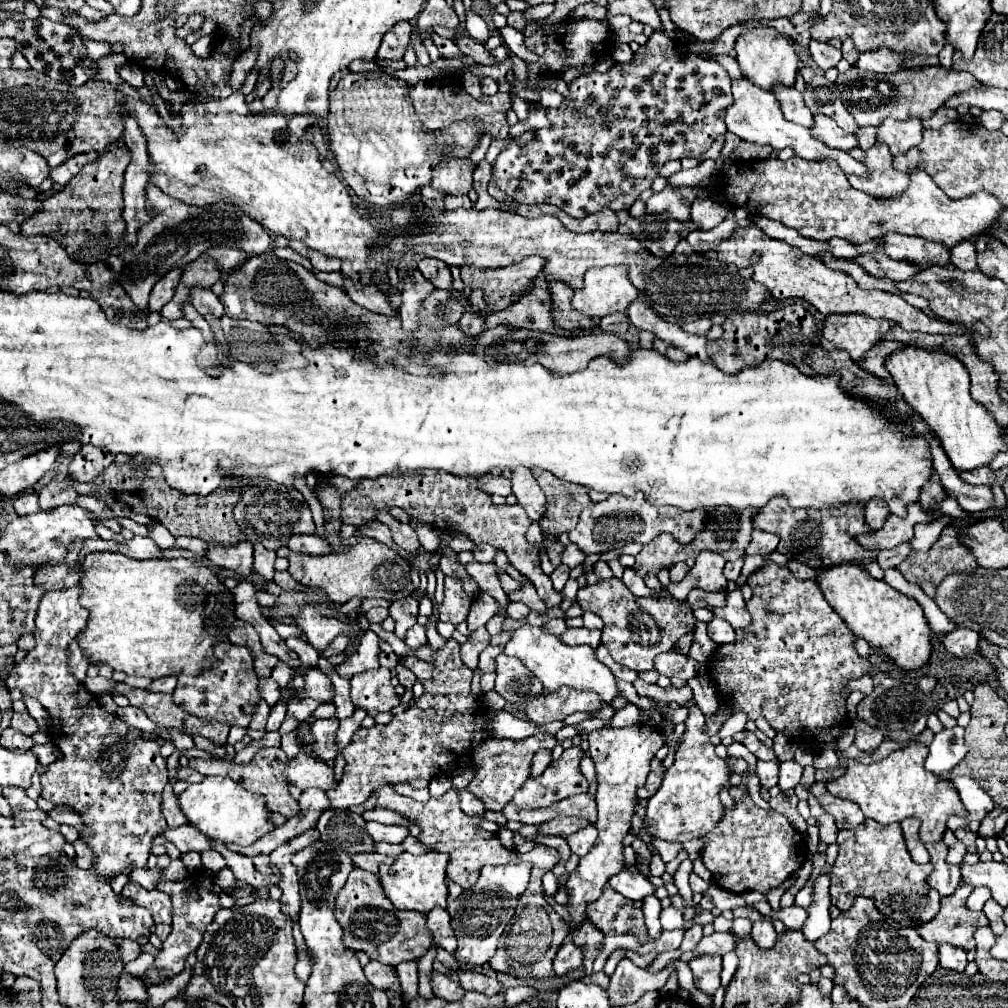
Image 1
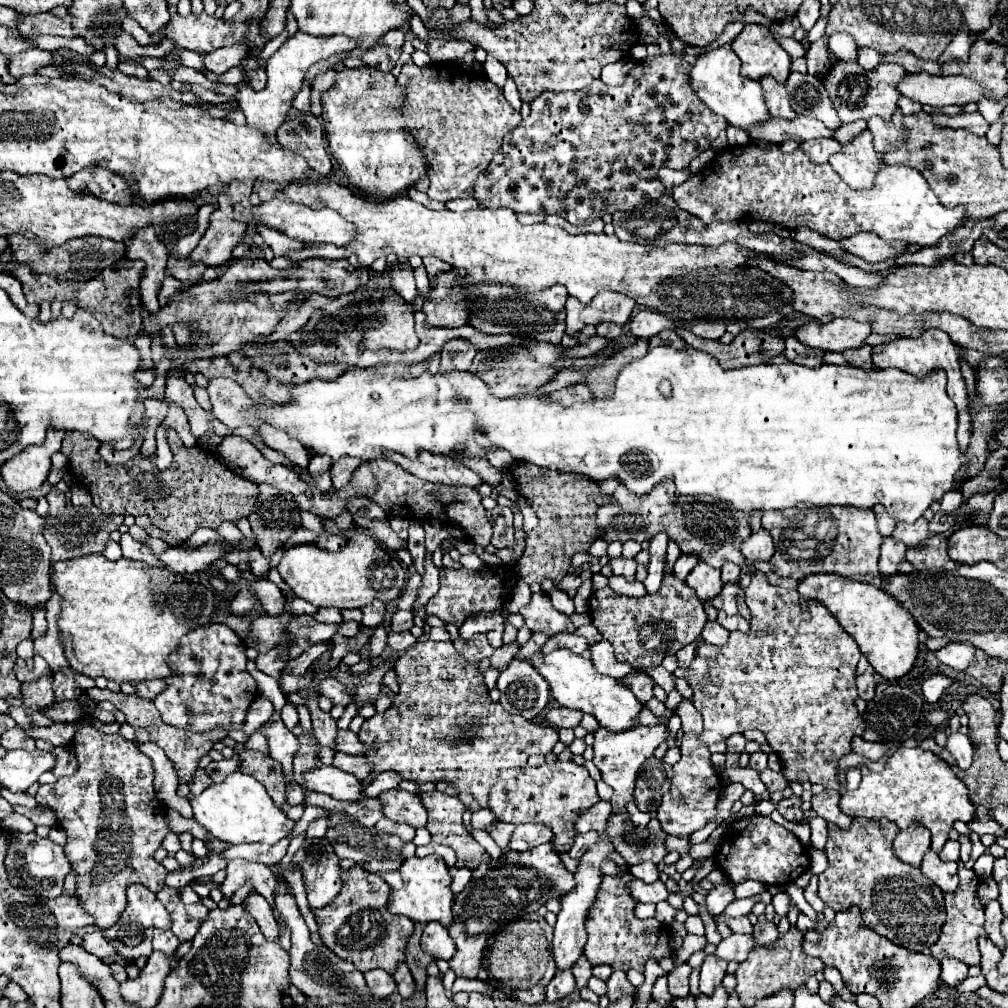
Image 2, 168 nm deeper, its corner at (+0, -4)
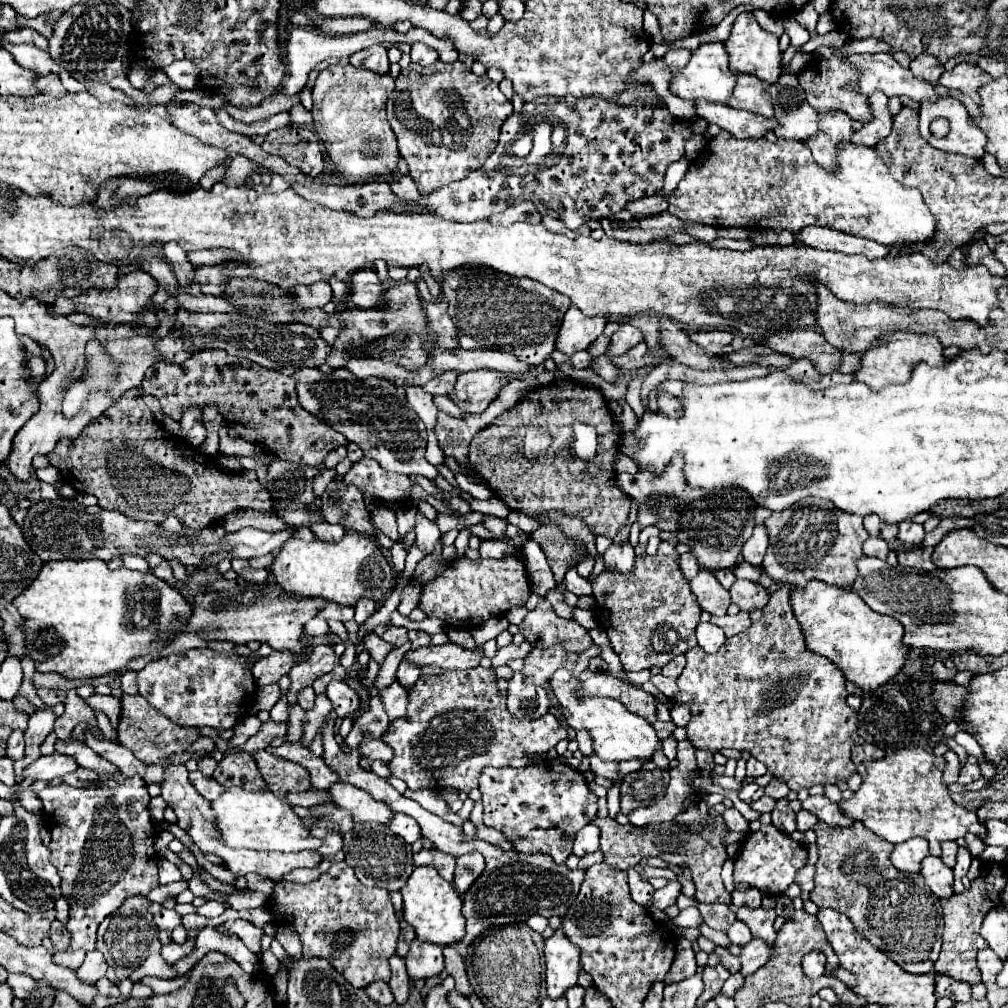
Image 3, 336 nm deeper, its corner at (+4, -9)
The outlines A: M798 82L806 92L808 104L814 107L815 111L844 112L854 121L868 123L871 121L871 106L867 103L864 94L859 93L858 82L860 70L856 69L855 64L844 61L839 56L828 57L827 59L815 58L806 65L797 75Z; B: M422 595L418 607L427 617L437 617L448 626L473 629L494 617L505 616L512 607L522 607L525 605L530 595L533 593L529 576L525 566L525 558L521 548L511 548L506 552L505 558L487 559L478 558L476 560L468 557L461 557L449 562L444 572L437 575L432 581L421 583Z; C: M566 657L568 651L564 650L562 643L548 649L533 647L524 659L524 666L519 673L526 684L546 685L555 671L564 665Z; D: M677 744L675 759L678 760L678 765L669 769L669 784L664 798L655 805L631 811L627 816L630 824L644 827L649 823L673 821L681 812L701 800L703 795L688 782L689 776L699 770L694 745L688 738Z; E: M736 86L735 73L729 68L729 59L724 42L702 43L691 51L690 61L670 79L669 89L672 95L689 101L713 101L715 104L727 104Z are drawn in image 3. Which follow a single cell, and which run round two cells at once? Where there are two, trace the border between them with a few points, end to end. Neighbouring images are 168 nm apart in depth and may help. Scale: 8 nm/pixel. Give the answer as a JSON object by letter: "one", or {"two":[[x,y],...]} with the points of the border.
{"A":"one","B":"one","C":"one","D":"one","E":"one"}

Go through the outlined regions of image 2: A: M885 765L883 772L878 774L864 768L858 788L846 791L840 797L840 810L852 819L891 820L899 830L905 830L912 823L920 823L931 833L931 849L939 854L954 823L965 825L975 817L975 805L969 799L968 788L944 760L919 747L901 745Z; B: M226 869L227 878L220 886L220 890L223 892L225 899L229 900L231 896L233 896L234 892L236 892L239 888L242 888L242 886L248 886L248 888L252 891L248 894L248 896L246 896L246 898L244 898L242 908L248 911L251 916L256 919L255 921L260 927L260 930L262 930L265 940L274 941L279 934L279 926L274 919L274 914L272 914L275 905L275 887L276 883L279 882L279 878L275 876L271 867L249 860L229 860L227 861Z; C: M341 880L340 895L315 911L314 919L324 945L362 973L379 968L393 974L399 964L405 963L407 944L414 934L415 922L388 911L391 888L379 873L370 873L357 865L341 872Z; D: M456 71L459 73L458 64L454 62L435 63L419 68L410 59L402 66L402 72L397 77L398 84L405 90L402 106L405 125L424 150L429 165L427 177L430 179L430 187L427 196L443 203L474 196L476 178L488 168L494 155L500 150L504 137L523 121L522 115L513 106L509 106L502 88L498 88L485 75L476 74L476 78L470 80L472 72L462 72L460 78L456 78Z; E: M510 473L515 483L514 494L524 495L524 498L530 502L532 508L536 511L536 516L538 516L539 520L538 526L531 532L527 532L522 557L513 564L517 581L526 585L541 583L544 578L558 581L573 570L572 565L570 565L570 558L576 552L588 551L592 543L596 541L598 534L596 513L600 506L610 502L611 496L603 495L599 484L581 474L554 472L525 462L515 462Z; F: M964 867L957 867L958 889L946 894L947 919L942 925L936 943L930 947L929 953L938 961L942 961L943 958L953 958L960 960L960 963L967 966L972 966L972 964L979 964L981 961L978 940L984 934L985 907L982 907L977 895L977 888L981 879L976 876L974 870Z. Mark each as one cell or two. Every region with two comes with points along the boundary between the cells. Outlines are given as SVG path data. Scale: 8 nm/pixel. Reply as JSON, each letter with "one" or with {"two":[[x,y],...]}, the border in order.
{"A":"one","B":{"two":[[252,890],[257,891],[273,909]]},"C":"one","D":"one","E":"one","F":"one"}

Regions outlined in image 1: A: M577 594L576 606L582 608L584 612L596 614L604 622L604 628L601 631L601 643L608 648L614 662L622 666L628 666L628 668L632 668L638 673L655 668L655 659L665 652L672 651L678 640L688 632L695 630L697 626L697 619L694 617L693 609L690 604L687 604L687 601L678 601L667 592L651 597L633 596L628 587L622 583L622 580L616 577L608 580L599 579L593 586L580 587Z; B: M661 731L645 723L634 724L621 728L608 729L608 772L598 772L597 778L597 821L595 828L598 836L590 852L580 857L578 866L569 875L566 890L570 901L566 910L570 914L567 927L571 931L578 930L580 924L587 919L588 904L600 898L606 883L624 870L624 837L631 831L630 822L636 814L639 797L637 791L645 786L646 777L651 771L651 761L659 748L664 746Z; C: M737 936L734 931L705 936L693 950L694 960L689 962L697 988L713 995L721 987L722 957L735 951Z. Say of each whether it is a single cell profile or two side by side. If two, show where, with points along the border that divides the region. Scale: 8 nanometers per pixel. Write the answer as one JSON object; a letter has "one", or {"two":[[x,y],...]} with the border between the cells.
{"A":"one","B":"one","C":{"two":[[695,956],[701,953],[716,953],[720,957]]}}

